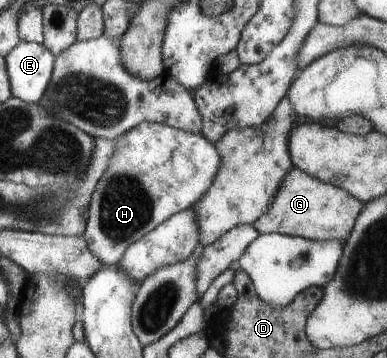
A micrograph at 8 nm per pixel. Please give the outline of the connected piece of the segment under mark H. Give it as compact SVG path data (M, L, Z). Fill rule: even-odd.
M145 121L118 136L107 168L89 198L83 240L102 266L115 265L128 246L168 216L192 207L215 178L219 153L200 134Z

